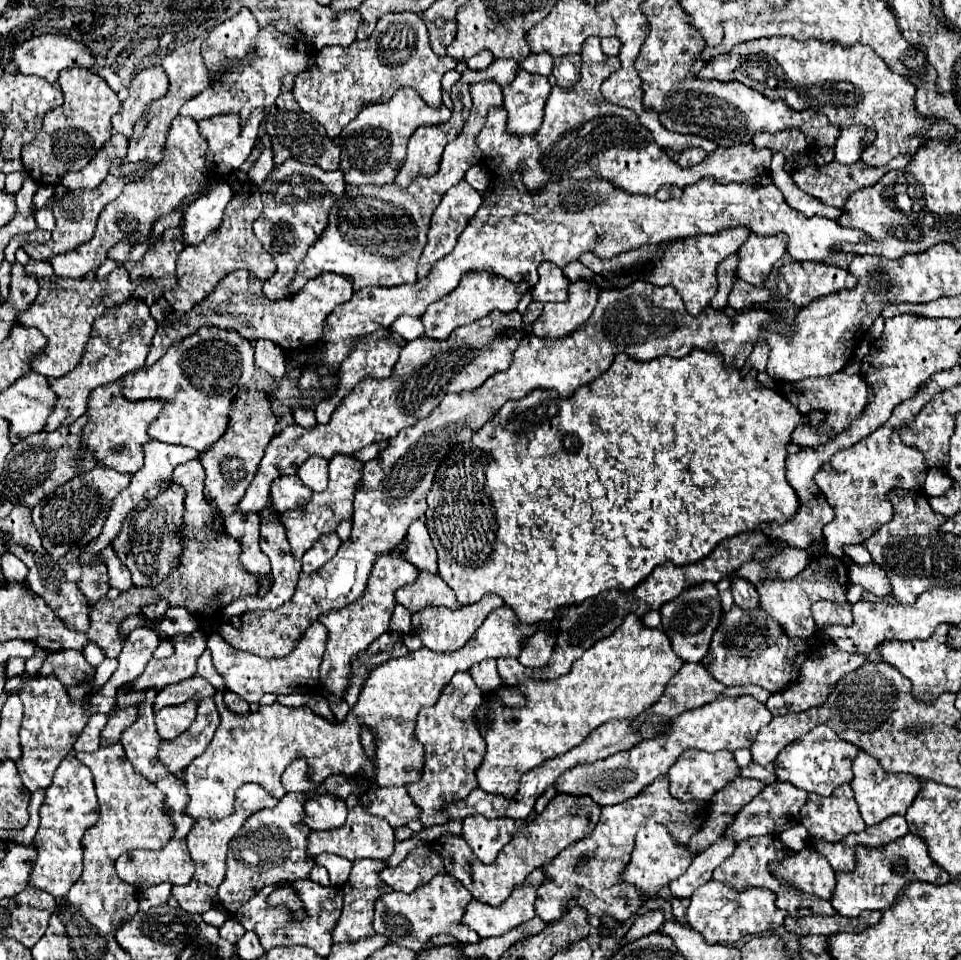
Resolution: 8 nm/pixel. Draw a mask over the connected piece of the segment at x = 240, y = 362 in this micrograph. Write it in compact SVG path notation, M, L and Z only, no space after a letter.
M203 326L197 334L175 342L153 366L127 374L121 392L127 400L163 400L165 406L151 422L149 438L165 444L189 446L205 452L223 436L229 424L229 406L255 372L253 346L239 332Z

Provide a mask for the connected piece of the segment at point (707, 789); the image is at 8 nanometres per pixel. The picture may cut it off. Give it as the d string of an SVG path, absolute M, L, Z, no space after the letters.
M685 750L679 760L667 772L669 792L677 800L711 800L711 796L725 788L739 774L739 766L733 760L733 754L727 750L703 752L703 750Z

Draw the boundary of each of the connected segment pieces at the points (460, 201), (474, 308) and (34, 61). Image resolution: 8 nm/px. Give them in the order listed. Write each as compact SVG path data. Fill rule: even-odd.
M465 180L459 182L457 186L453 186L453 188L443 196L441 204L437 206L437 210L435 210L435 214L433 214L433 218L431 218L431 228L429 228L429 236L427 236L427 246L425 246L425 250L423 250L423 254L421 254L421 260L419 260L419 266L417 266L417 280L427 278L429 272L431 272L431 268L433 268L433 264L435 264L437 260L441 260L443 256L447 256L447 254L455 248L459 234L463 232L463 228L467 226L467 222L471 220L471 216L477 212L477 208L481 206L481 202L483 202L483 200L481 200L481 194L479 194L475 188L471 188Z
M475 270L475 272L467 272L459 286L443 296L439 302L431 304L427 308L427 312L423 314L423 324L425 324L425 334L429 338L435 338L435 340L445 340L455 328L459 326L467 326L483 316L487 316L489 312L493 310L501 310L501 312L511 312L517 308L517 302L521 300L521 296L529 290L529 286L525 282L509 282L509 280L503 280L503 276L495 276L493 272L487 272L487 270Z
M41 34L15 48L15 62L21 74L39 74L49 82L57 82L57 76L65 68L91 68L95 56L91 50L61 34Z

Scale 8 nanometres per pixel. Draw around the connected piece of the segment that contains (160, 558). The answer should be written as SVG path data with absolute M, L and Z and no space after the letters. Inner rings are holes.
M171 484L153 500L137 504L131 514L127 514L127 520L123 520L123 528L113 540L113 548L121 562L129 568L135 586L155 586L163 582L169 570L179 564L183 544L179 540L181 536L177 534L177 528L181 526L183 516L183 496L183 490Z

